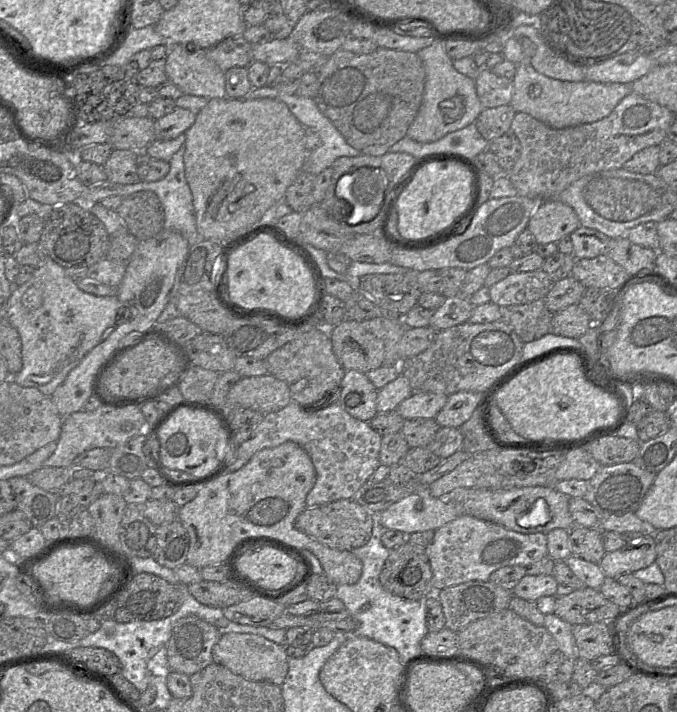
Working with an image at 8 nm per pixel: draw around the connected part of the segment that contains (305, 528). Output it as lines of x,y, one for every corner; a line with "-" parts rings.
340,499
317,507
306,507
296,518
295,527
330,548
352,551
369,541
373,514
354,499

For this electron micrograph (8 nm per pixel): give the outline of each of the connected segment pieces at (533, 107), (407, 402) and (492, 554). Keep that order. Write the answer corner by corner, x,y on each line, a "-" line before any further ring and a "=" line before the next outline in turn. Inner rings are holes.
530,62
517,64
512,78
513,93
509,105
516,112
525,112
555,129
592,123
608,116
631,92
631,84
593,81
570,82
550,78
536,71
=
413,392
395,410
405,420
435,419
449,395
431,392
=
466,513
435,530
433,541
426,547
433,573
433,590
469,581
489,581
490,575
505,566
527,566
547,556
546,533
524,534
509,530
499,524
479,519

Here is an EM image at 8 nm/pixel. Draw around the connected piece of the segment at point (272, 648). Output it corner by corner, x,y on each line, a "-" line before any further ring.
248,633
223,634
212,649
213,662
229,669
248,681
272,683
281,686
288,671
288,656
285,646
266,638

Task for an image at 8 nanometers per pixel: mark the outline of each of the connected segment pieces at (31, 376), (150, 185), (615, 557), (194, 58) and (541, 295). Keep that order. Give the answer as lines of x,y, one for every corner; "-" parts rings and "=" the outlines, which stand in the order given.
45,256
44,261
38,266
34,267
34,273
30,280
21,286
14,286
7,309
7,321
18,331
22,343
22,361
23,367
20,372
11,378
23,387
33,387
38,389
46,396
52,396
56,389
64,382
68,374
74,369
82,359
103,339
106,339
112,328
118,323
119,310
121,303
116,295
113,296
97,296
82,291
76,284
76,281
66,274
66,270
54,262
51,258
=
183,145
170,159
170,170
168,174
155,182
138,181
134,184
121,185
121,197
126,197
132,193
140,191
154,192
160,199
164,209
164,229
174,230
179,233
190,243
196,242
199,238
196,218
193,207
193,196
186,180
184,165
185,146
=
643,535
638,541
607,552
598,563
606,578
617,579
625,573
634,573
655,562
656,546
654,535
=
168,45
169,51
165,58
167,79
177,86
182,94
206,99
226,97
225,72
207,57
206,51
189,52
184,45
=
543,269
511,272
489,287
490,302
499,307
531,303
544,299
553,283
552,278

